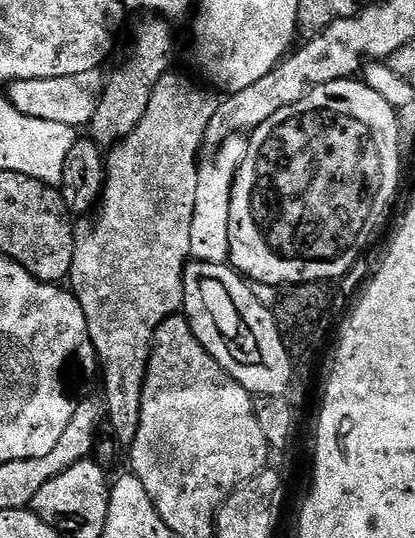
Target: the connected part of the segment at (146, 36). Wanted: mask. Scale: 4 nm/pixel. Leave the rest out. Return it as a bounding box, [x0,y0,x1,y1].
[91,17,177,149]

